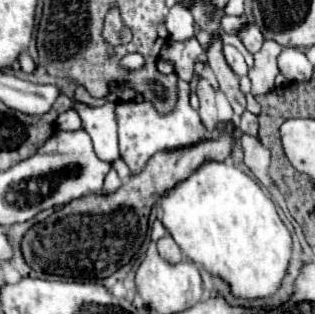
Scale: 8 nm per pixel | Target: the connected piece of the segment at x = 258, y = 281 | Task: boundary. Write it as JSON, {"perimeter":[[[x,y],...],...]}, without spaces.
{"perimeter":[[[206,160],[190,178],[162,194],[160,220],[182,254],[210,274],[228,280],[238,298],[276,292],[286,272],[292,238],[270,196],[232,162]]]}

